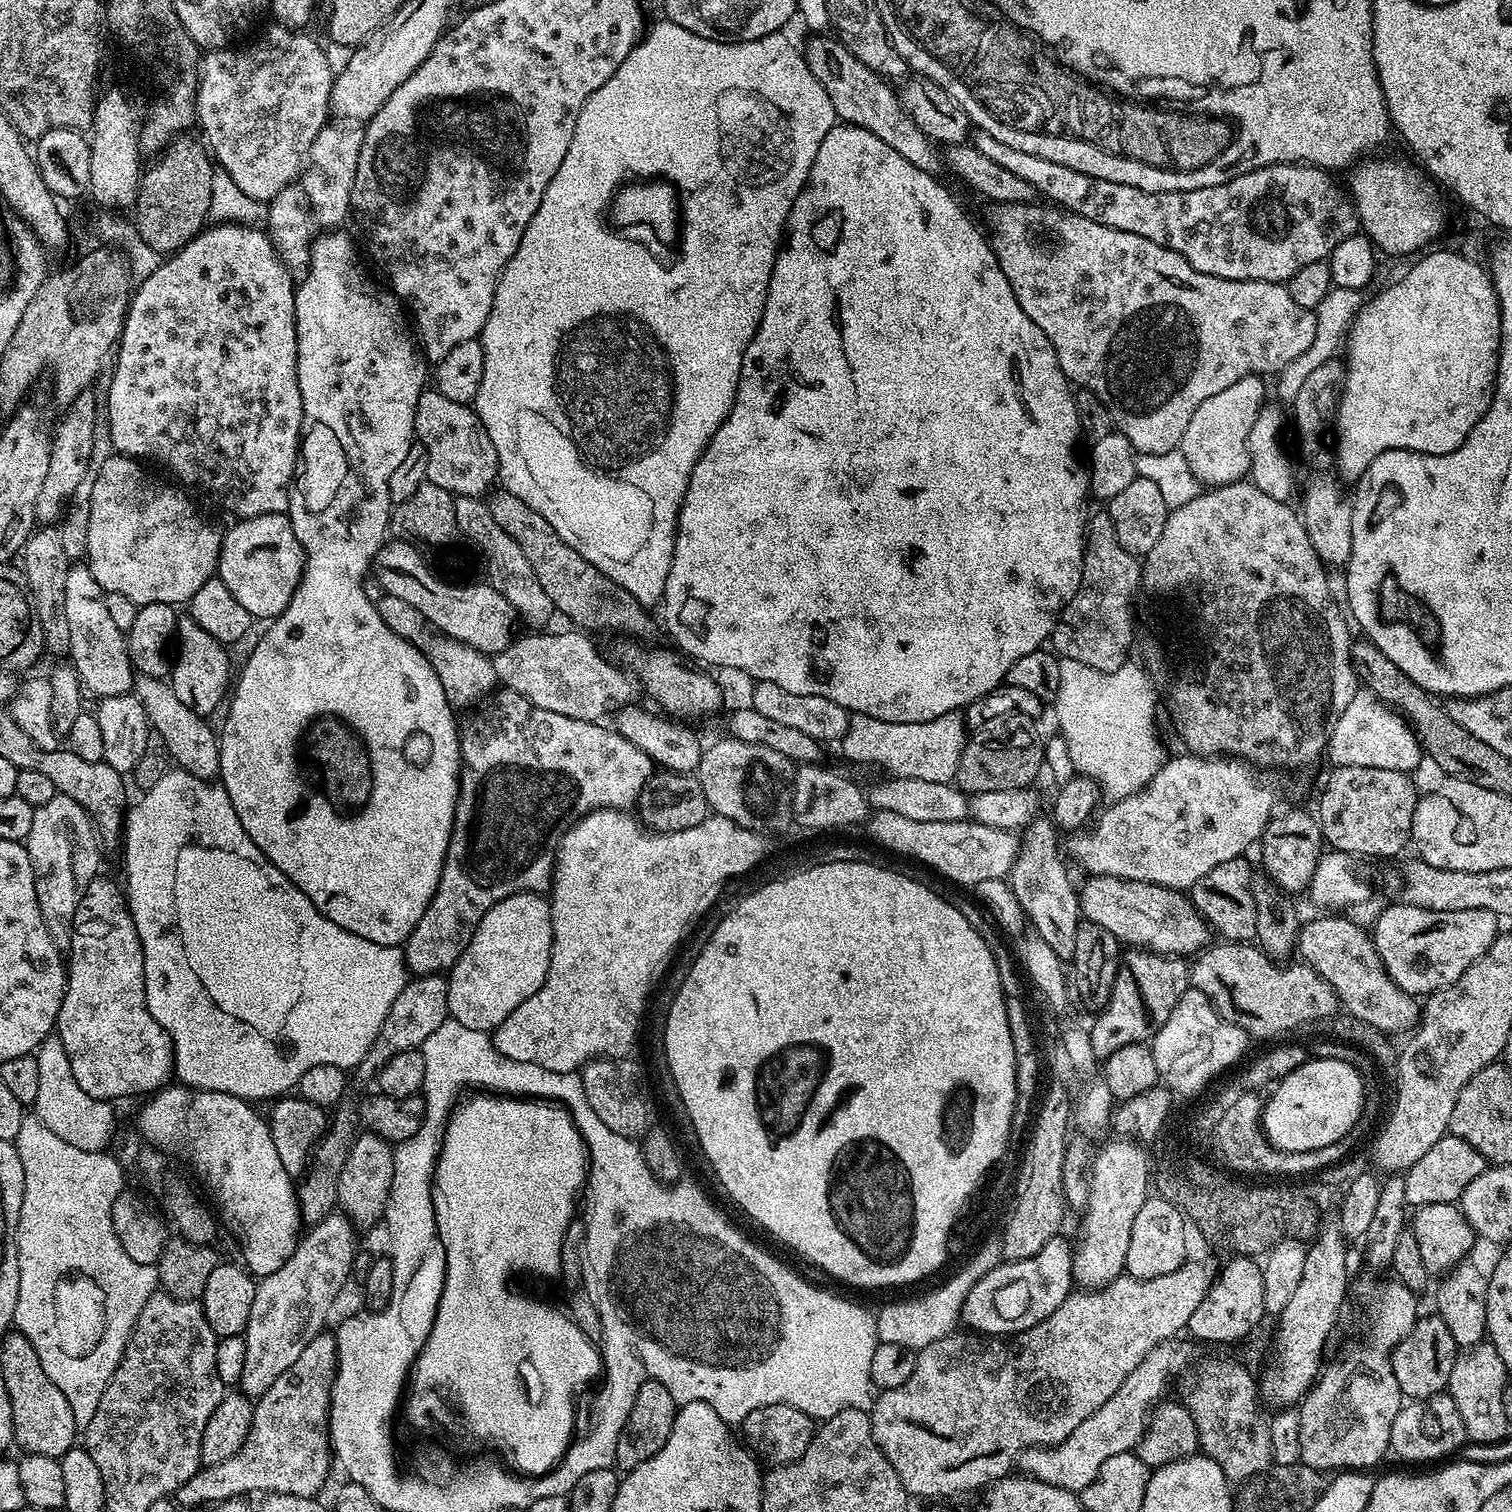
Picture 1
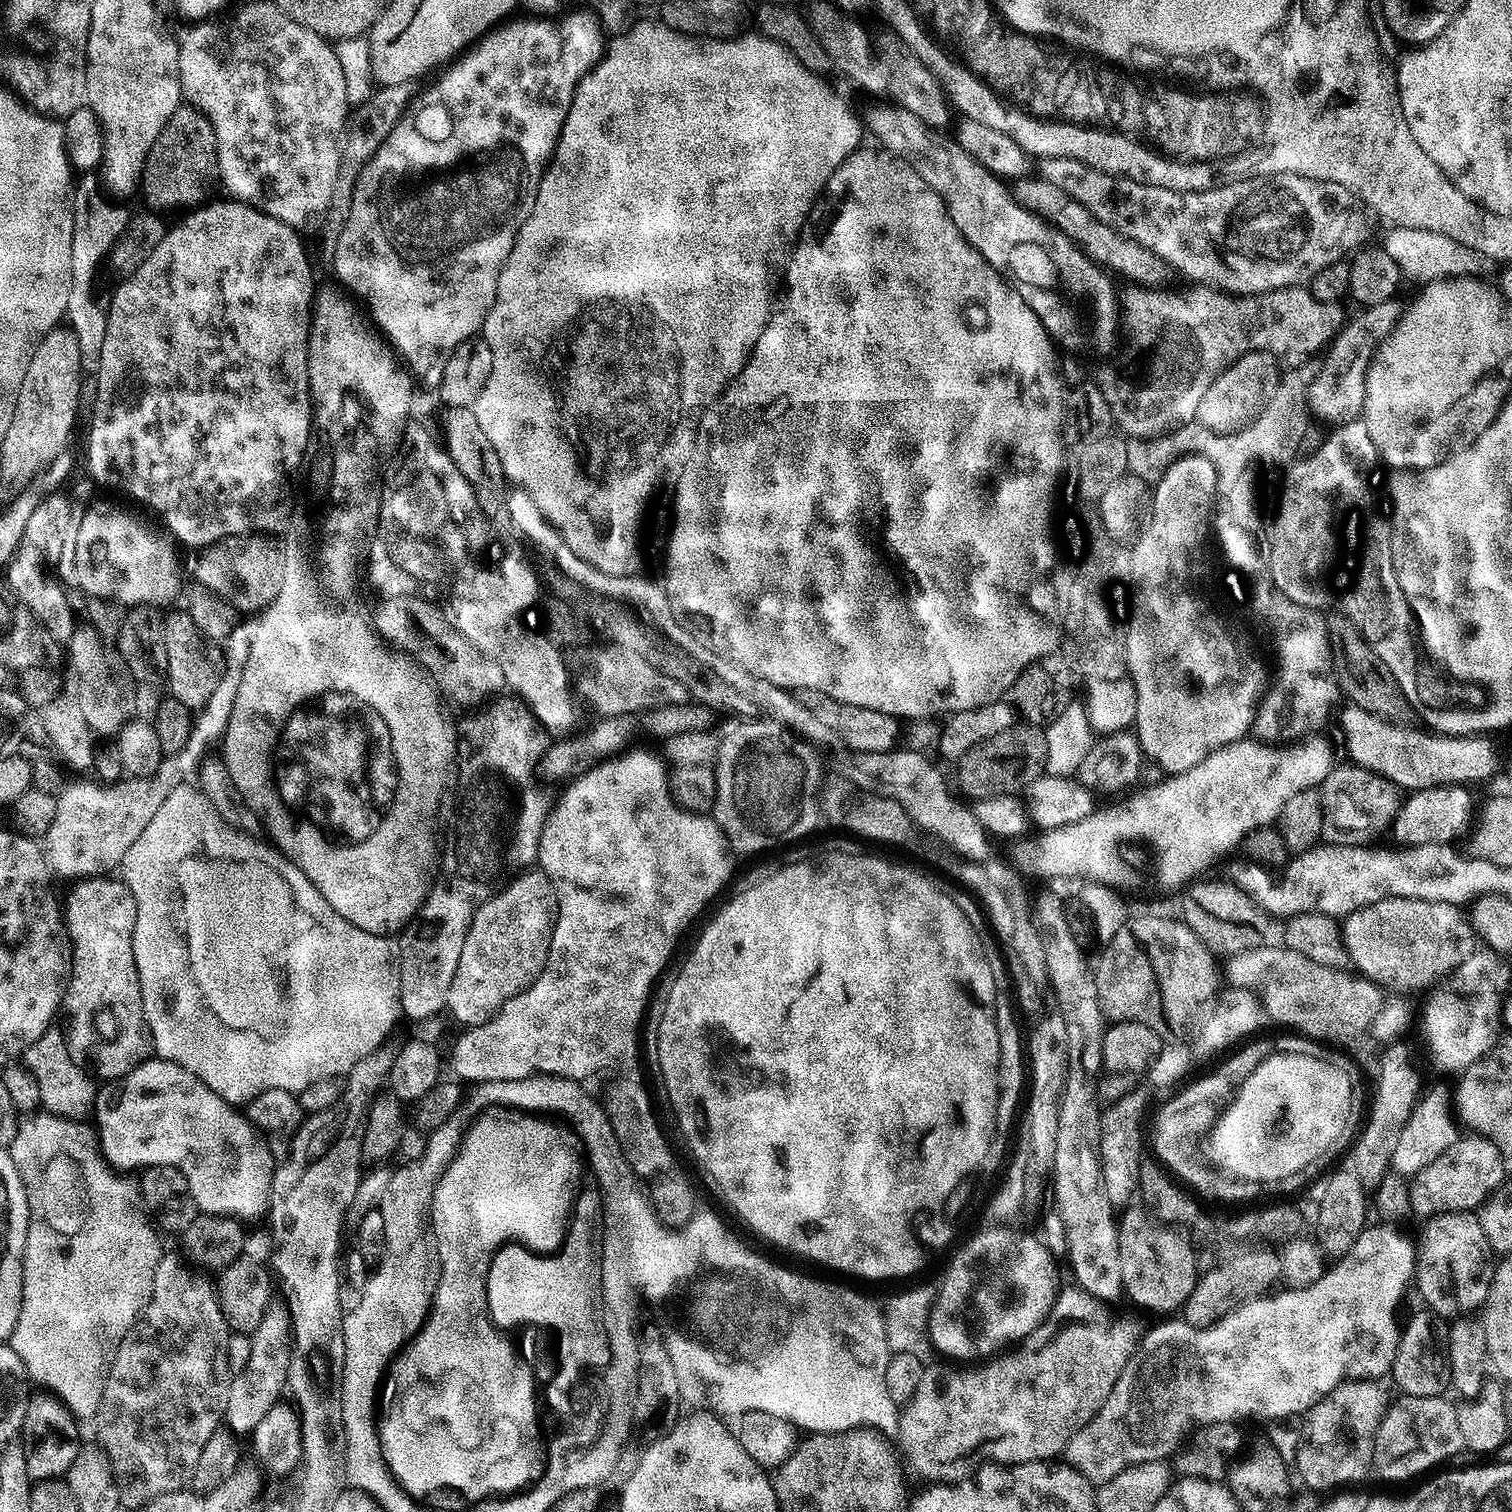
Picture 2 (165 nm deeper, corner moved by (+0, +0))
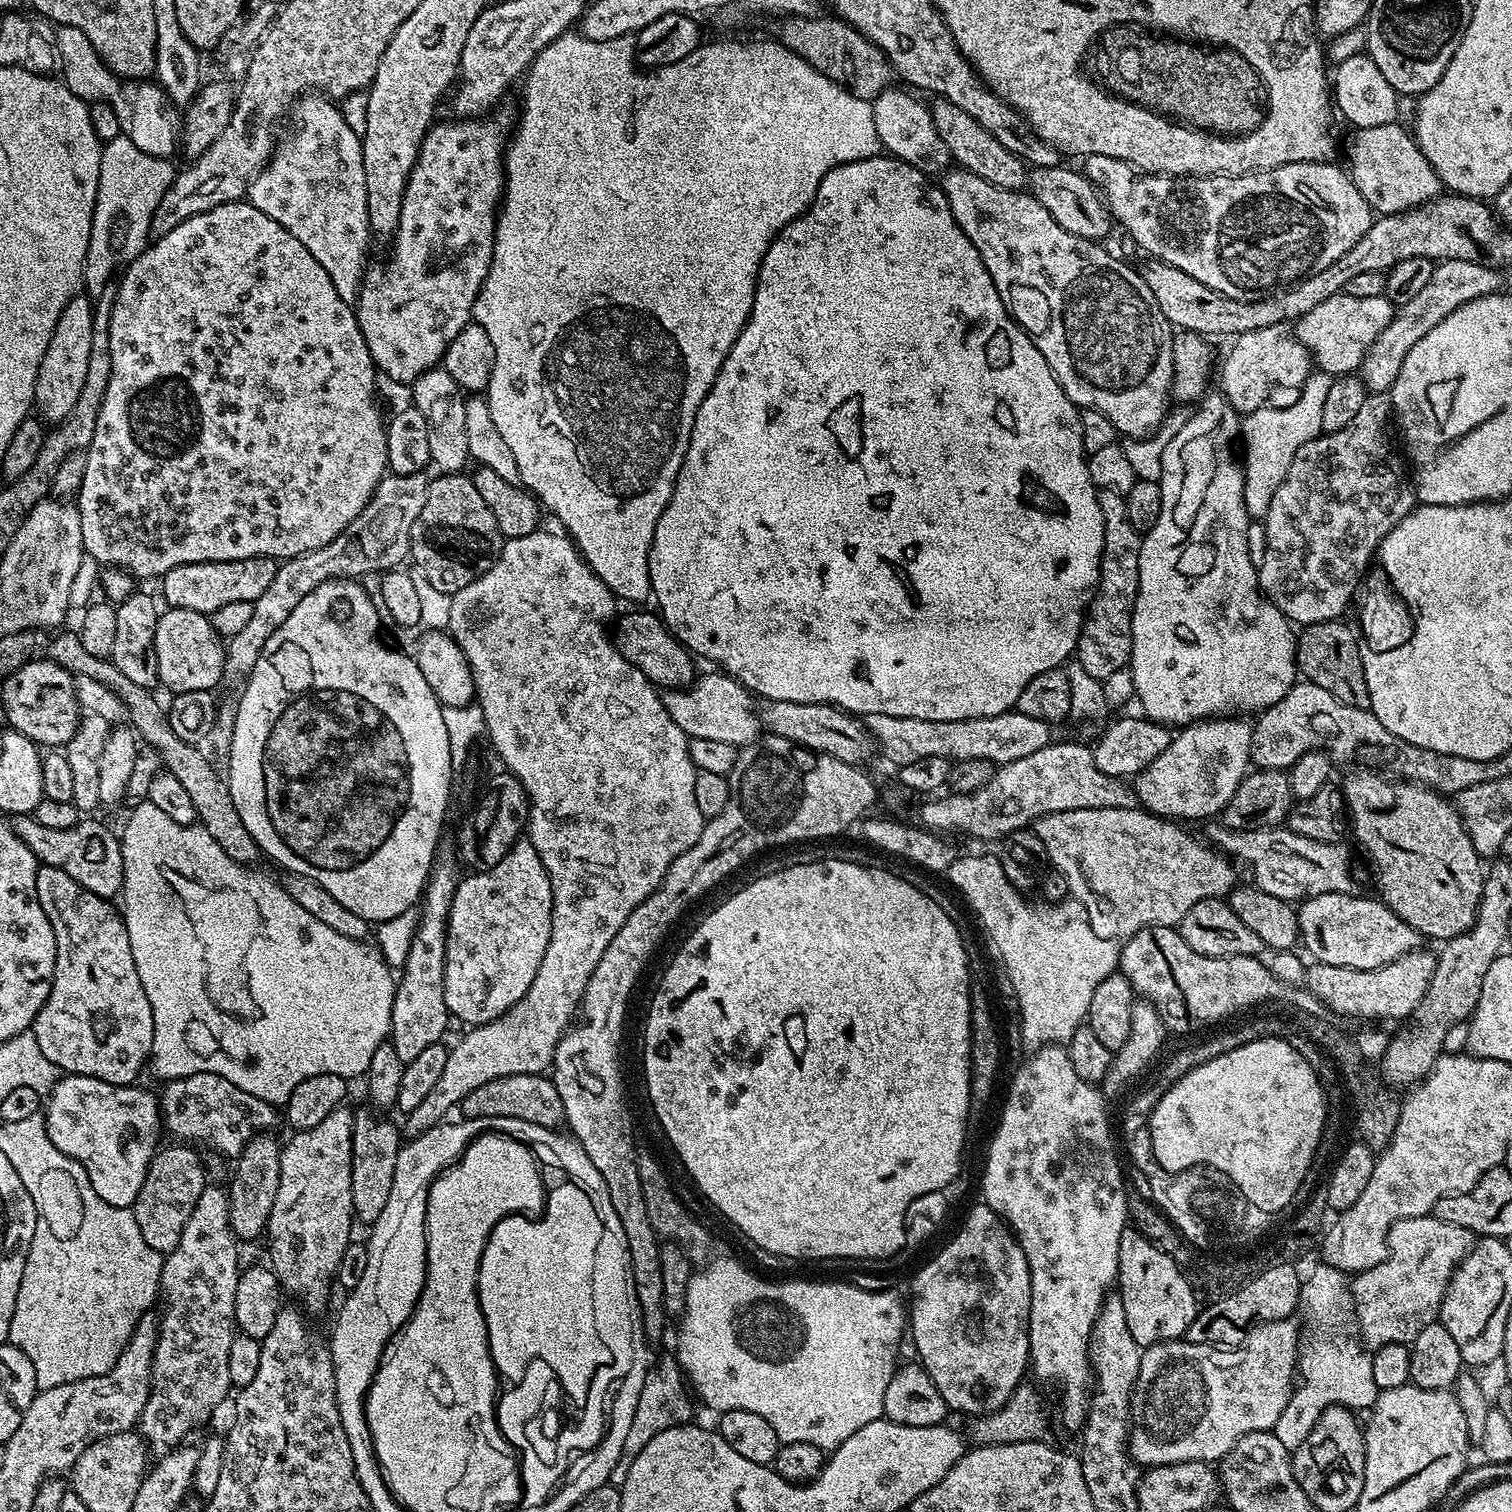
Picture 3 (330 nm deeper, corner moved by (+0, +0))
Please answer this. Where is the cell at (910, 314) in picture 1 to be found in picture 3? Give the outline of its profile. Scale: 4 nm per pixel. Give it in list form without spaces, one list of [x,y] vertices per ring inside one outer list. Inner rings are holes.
[[[887,154],[843,164],[830,170],[830,174],[822,178],[808,211],[797,220],[790,221],[772,239],[756,276],[754,306],[750,310],[746,326],[738,334],[730,354],[726,354],[726,362],[722,362],[714,386],[706,394],[702,406],[698,406],[698,414],[694,418],[690,442],[672,497],[656,523],[654,538],[648,551],[648,569],[652,596],[660,607],[656,608],[665,626],[690,653],[713,660],[717,669],[727,672],[729,676],[739,680],[749,692],[765,700],[834,704],[845,712],[859,714],[861,717],[890,714],[934,722],[969,720],[1010,712],[1015,709],[1030,678],[1038,678],[1038,674],[1046,670],[1061,667],[1075,653],[1080,627],[1084,625],[1084,613],[1096,593],[1096,583],[1100,580],[1105,522],[1098,489],[1090,478],[1088,456],[1082,442],[1081,409],[1077,408],[1074,402],[1070,402],[1032,337],[1004,309],[1002,298],[978,250],[972,245],[970,238],[966,238],[958,222],[954,222],[954,214],[950,214],[943,187],[936,185],[935,188],[928,180],[931,179],[926,178],[925,173],[919,172],[914,166],[904,164]]]

